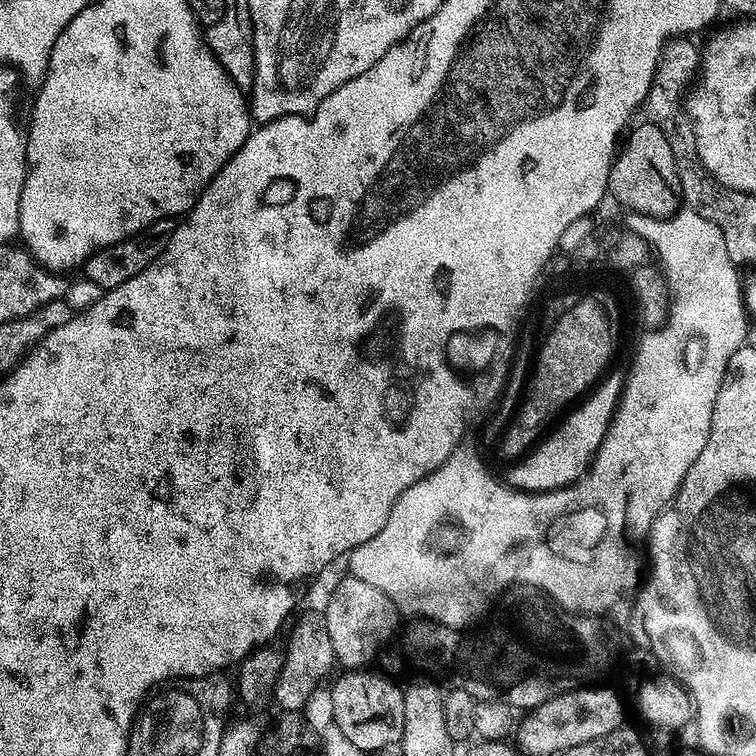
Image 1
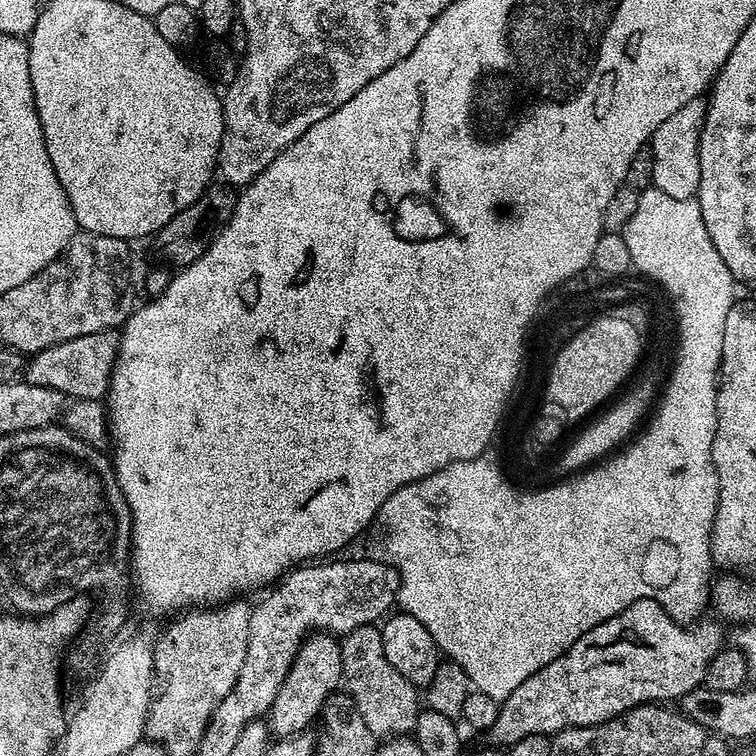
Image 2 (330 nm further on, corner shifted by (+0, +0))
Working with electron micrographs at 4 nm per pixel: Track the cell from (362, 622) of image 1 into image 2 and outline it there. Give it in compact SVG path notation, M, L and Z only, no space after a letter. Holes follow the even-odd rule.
M376 624L358 626L340 640L340 653L343 687L352 697L356 712L362 714L362 722L366 722L370 734L377 738L404 738L412 734L422 711L422 696L416 693L419 692L417 685L402 678L402 674L390 666L386 650L382 650L380 628Z

